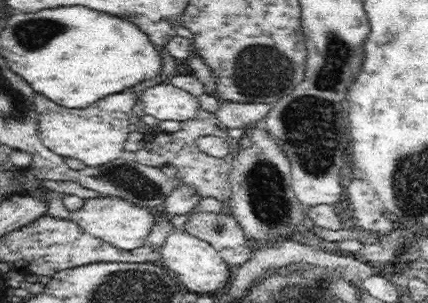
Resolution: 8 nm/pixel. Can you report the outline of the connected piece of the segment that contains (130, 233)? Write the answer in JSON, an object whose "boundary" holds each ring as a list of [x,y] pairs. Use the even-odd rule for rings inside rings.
{"boundary":[[[110,196],[86,199],[80,209],[72,211],[70,217],[80,228],[90,232],[94,237],[111,243],[114,247],[130,251],[145,245],[157,214],[148,208]]]}

